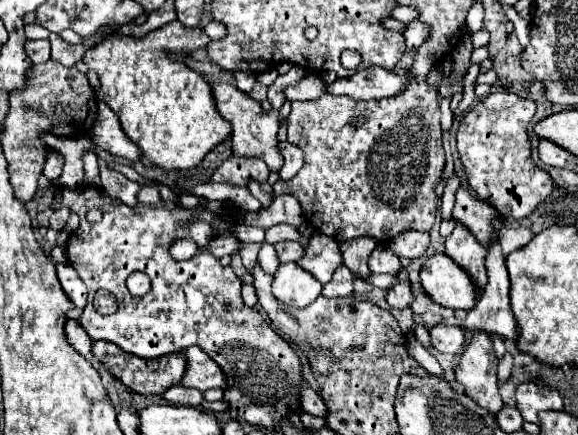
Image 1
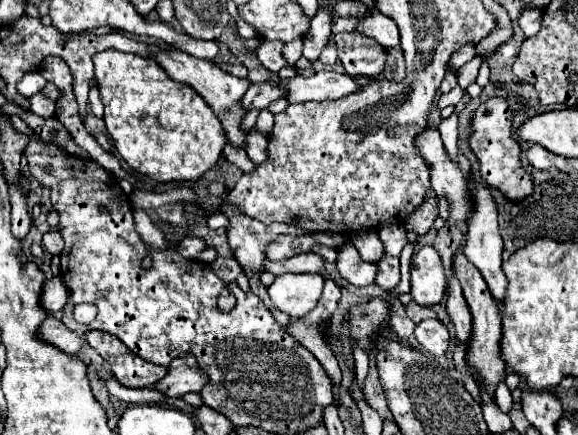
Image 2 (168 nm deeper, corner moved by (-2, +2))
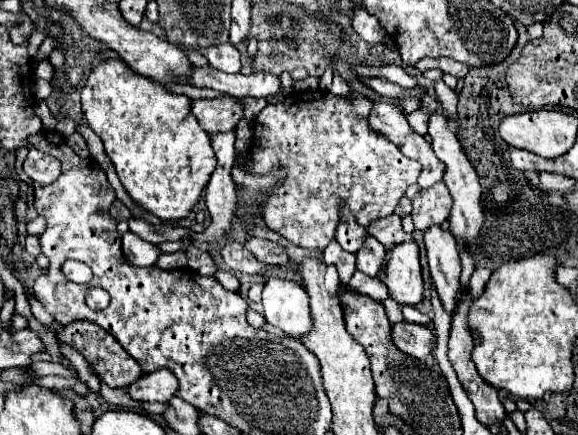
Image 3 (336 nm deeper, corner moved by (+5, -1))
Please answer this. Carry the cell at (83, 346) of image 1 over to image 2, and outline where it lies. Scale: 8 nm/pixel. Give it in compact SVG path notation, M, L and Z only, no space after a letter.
M47 315L47 319L39 325L37 337L39 337L41 341L57 347L59 351L69 353L69 355L75 355L75 353L79 353L79 351L85 347L83 337L71 333L71 331L63 325L63 321L55 319L53 315Z

